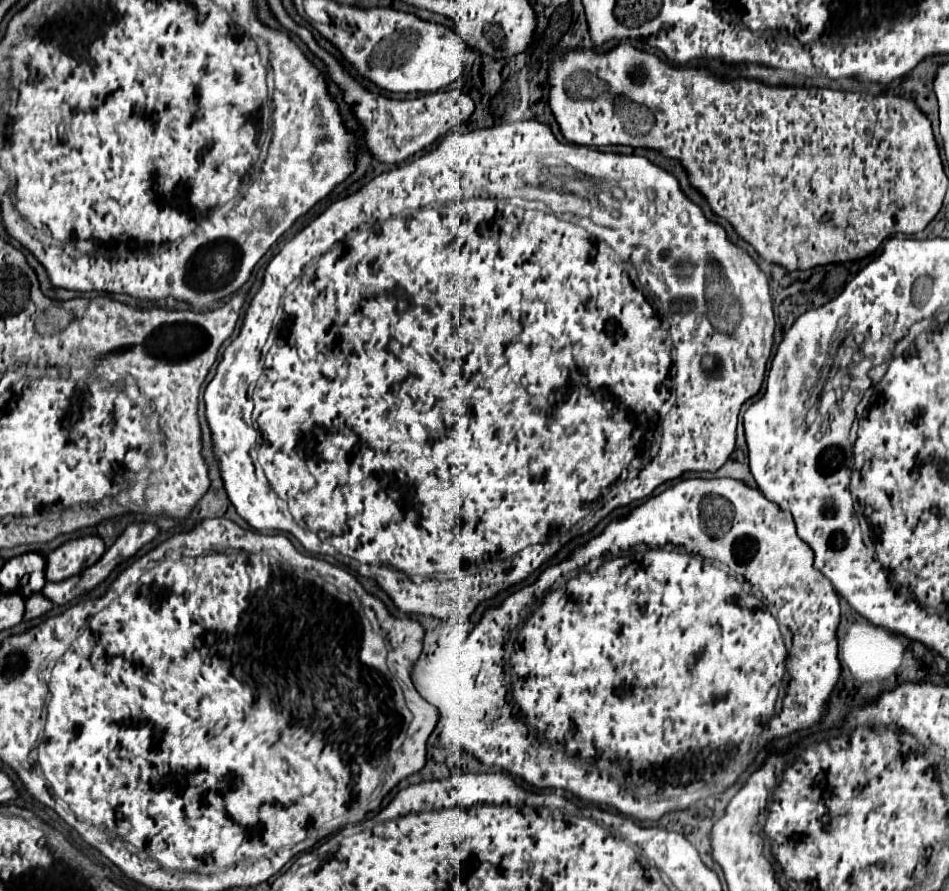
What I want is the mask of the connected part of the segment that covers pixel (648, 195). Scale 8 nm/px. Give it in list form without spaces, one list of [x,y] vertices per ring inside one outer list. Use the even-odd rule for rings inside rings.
[[[507,122],[507,123],[501,123],[501,124],[496,124],[496,125],[494,125],[494,126],[492,126],[492,127],[488,127],[488,128],[483,128],[483,130],[473,130],[473,132],[467,132],[467,134],[459,134],[459,132],[453,132],[453,134],[449,134],[449,136],[445,136],[445,138],[443,138],[443,140],[441,140],[441,142],[439,142],[439,146],[435,146],[435,148],[433,148],[433,150],[431,150],[431,152],[427,152],[427,154],[423,154],[423,156],[419,156],[419,158],[415,158],[415,160],[411,160],[411,162],[407,162],[407,164],[401,164],[401,166],[395,166],[395,168],[393,168],[393,170],[389,170],[389,172],[383,172],[383,174],[381,174],[381,176],[377,176],[377,178],[373,178],[373,180],[371,180],[371,182],[369,182],[369,184],[365,184],[365,186],[363,186],[363,188],[361,188],[361,190],[359,190],[359,192],[355,192],[355,194],[351,194],[351,196],[347,196],[347,198],[343,198],[343,200],[337,200],[337,202],[335,202],[335,204],[331,204],[331,206],[329,206],[329,208],[327,208],[327,210],[325,210],[325,212],[323,212],[323,214],[319,214],[319,216],[317,216],[317,218],[315,218],[315,220],[313,220],[313,222],[311,222],[311,224],[309,224],[309,226],[305,226],[305,228],[303,228],[303,230],[301,230],[301,232],[299,232],[299,234],[297,234],[297,236],[295,236],[295,238],[293,238],[293,240],[291,240],[291,242],[287,242],[287,244],[285,244],[285,246],[283,246],[283,248],[281,248],[281,252],[279,252],[279,254],[277,254],[277,256],[275,256],[275,258],[273,258],[273,260],[271,260],[271,264],[269,264],[269,266],[267,266],[267,272],[265,272],[265,280],[263,280],[263,284],[261,284],[261,290],[259,290],[259,292],[257,292],[257,296],[255,296],[255,298],[253,298],[253,302],[251,302],[251,306],[249,306],[249,310],[247,310],[247,314],[245,314],[245,320],[243,320],[243,328],[241,328],[241,332],[239,332],[239,336],[237,336],[237,338],[235,338],[235,340],[233,340],[233,342],[231,342],[231,344],[229,344],[229,346],[227,346],[227,348],[225,348],[225,352],[223,352],[223,358],[221,358],[221,362],[219,362],[219,366],[217,366],[217,374],[215,374],[215,378],[213,378],[213,380],[211,380],[211,382],[209,382],[209,384],[207,384],[207,388],[205,388],[205,406],[207,406],[207,412],[205,412],[205,414],[207,414],[207,422],[209,422],[209,428],[211,428],[211,432],[213,432],[213,442],[215,442],[215,454],[217,454],[217,458],[219,458],[219,464],[221,464],[221,476],[223,476],[223,482],[225,482],[225,490],[227,490],[227,496],[229,496],[229,500],[231,500],[231,504],[233,504],[233,506],[235,506],[235,510],[237,510],[237,514],[239,514],[239,516],[241,516],[241,518],[243,518],[243,520],[245,520],[245,522],[247,522],[247,524],[249,524],[249,526],[251,526],[251,528],[255,528],[255,530],[259,530],[259,532],[271,532],[271,530],[281,530],[281,532],[291,532],[291,534],[293,534],[293,536],[295,536],[295,538],[297,538],[297,540],[299,540],[299,542],[301,542],[301,544],[303,544],[303,546],[305,546],[305,548],[307,548],[307,551],[308,551],[308,552],[310,552],[310,553],[315,553],[315,554],[329,554],[329,556],[335,556],[335,558],[337,558],[337,560],[338,560],[338,561],[339,561],[339,562],[340,562],[340,563],[341,563],[341,564],[343,564],[343,565],[345,565],[345,566],[347,566],[347,567],[349,567],[349,568],[350,568],[350,569],[351,569],[351,570],[352,570],[352,571],[355,571],[355,572],[356,572],[356,573],[357,573],[357,574],[359,574],[359,575],[361,575],[361,576],[366,576],[366,577],[369,577],[369,574],[373,574],[373,580],[375,580],[375,582],[377,582],[377,584],[379,584],[379,588],[381,588],[381,590],[383,590],[383,592],[387,592],[387,596],[389,596],[389,598],[391,598],[391,600],[393,600],[393,602],[395,602],[395,606],[397,606],[397,608],[399,608],[399,610],[401,610],[401,612],[403,612],[403,614],[425,614],[425,616],[433,616],[433,618],[439,618],[439,620],[443,620],[443,622],[451,622],[451,620],[453,620],[453,618],[455,618],[455,616],[461,616],[461,618],[469,618],[469,616],[471,616],[471,614],[473,614],[473,612],[475,612],[475,608],[477,608],[477,606],[479,606],[479,604],[481,604],[481,602],[485,602],[485,600],[491,600],[491,598],[495,598],[495,596],[497,596],[497,594],[499,594],[499,592],[503,592],[503,590],[507,590],[507,588],[509,588],[509,586],[515,586],[515,584],[519,584],[519,582],[523,582],[523,580],[525,580],[525,578],[527,578],[527,576],[529,576],[529,574],[533,574],[533,572],[535,572],[535,570],[537,570],[537,568],[539,568],[539,566],[541,566],[541,564],[543,564],[543,562],[545,562],[545,560],[551,560],[551,558],[553,558],[553,556],[555,556],[555,554],[556,554],[556,553],[557,553],[557,552],[558,552],[558,550],[559,550],[559,549],[560,549],[560,548],[561,548],[561,546],[562,546],[562,545],[563,545],[563,543],[561,543],[561,542],[560,542],[560,541],[556,541],[556,540],[552,540],[552,542],[550,542],[550,541],[548,541],[548,542],[546,542],[546,543],[545,543],[545,536],[547,536],[547,540],[551,540],[551,538],[553,538],[553,536],[559,536],[559,534],[561,534],[561,532],[565,532],[565,530],[571,530],[571,526],[575,526],[575,524],[577,524],[577,522],[579,522],[579,520],[583,520],[583,518],[584,518],[584,517],[585,517],[585,516],[586,516],[586,515],[585,515],[585,514],[587,514],[587,516],[589,516],[589,520],[587,520],[587,532],[589,532],[589,530],[593,530],[593,528],[595,528],[595,526],[597,526],[597,524],[599,524],[599,522],[601,522],[601,520],[603,520],[603,518],[605,518],[605,516],[609,516],[609,514],[611,514],[611,512],[613,512],[613,510],[615,510],[615,508],[621,508],[621,506],[627,506],[627,504],[631,504],[631,502],[635,502],[635,500],[641,500],[641,498],[647,498],[647,496],[649,496],[649,494],[653,494],[653,490],[655,490],[655,488],[657,488],[657,486],[661,486],[661,484],[665,484],[665,482],[669,482],[669,480],[673,480],[673,478],[679,478],[679,476],[681,476],[681,474],[685,474],[685,472],[717,472],[717,470],[719,470],[719,468],[721,468],[721,466],[723,466],[723,464],[725,464],[725,462],[727,462],[727,460],[729,460],[729,456],[731,456],[731,454],[733,454],[733,450],[735,450],[735,428],[737,428],[737,416],[739,416],[739,412],[741,412],[741,406],[743,406],[743,404],[745,404],[745,402],[747,402],[747,400],[749,400],[749,398],[753,398],[753,396],[755,396],[755,394],[757,394],[757,392],[759,392],[759,390],[761,390],[761,384],[763,384],[763,376],[765,376],[765,368],[767,368],[767,360],[769,360],[769,356],[771,356],[771,348],[773,348],[773,334],[775,334],[775,320],[773,320],[773,310],[771,310],[771,296],[769,296],[769,284],[767,284],[767,276],[765,276],[765,274],[763,274],[763,272],[761,272],[761,270],[759,270],[759,266],[757,266],[757,264],[755,264],[755,262],[753,262],[753,260],[751,260],[751,256],[749,256],[749,254],[747,254],[747,252],[745,252],[745,250],[741,250],[741,248],[739,248],[739,246],[735,246],[735,244],[731,244],[731,242],[729,242],[729,240],[727,240],[727,234],[725,234],[725,230],[723,230],[723,228],[721,228],[721,226],[719,226],[719,224],[715,224],[715,222],[709,222],[709,220],[707,220],[707,218],[705,218],[705,216],[703,216],[703,212],[701,212],[701,208],[699,208],[699,206],[695,206],[695,204],[693,204],[693,202],[691,202],[691,200],[689,200],[689,198],[687,198],[687,196],[685,196],[685,194],[683,194],[683,192],[681,192],[681,188],[679,188],[679,182],[677,182],[677,178],[675,178],[675,176],[673,176],[673,174],[669,174],[669,172],[665,172],[665,170],[663,170],[663,168],[659,168],[659,166],[655,166],[655,164],[651,164],[651,162],[649,162],[649,160],[647,160],[647,158],[643,158],[643,156],[637,156],[637,154],[613,154],[613,152],[601,152],[601,150],[595,150],[595,148],[587,148],[587,146],[577,146],[577,144],[561,144],[561,142],[557,142],[557,138],[555,138],[555,136],[553,136],[553,134],[551,134],[551,132],[549,132],[549,126],[541,126],[541,124],[533,124],[533,126],[531,126],[531,122]],[[545,164],[547,164],[547,166],[549,166],[549,172],[559,172],[559,170],[575,170],[575,174],[557,174],[557,190],[549,190],[549,194],[553,194],[553,198],[557,198],[557,206],[561,206],[561,212],[577,212],[577,214],[579,214],[579,216],[585,216],[585,218],[609,218],[609,228],[613,228],[613,230],[617,230],[617,232],[619,232],[619,234],[621,234],[621,238],[619,238],[619,242],[617,242],[617,244],[615,244],[615,246],[611,246],[611,244],[609,244],[609,242],[605,242],[605,240],[599,240],[599,238],[593,238],[593,236],[591,236],[591,234],[589,234],[589,232],[587,232],[587,230],[583,230],[583,228],[581,228],[581,226],[577,226],[577,224],[573,224],[573,222],[563,222],[563,220],[559,220],[559,218],[555,218],[555,216],[551,216],[551,214],[537,214],[537,212],[535,212],[535,214],[533,214],[533,212],[527,212],[527,210],[519,210],[519,212],[521,212],[521,214],[515,214],[515,212],[517,212],[517,210],[515,210],[515,206],[511,206],[511,204],[509,204],[509,200],[511,200],[511,198],[513,198],[513,196],[521,196],[521,198],[523,198],[523,188],[533,188],[533,186],[537,186],[537,182],[539,182],[539,180],[537,180],[537,176],[539,176],[539,170],[541,170],[541,172],[545,172]],[[721,262],[725,262],[725,276],[727,276],[727,280],[729,280],[729,284],[731,284],[731,288],[733,288],[733,294],[735,294],[735,298],[737,298],[737,302],[739,302],[739,304],[741,304],[741,320],[739,320],[739,324],[737,324],[737,328],[735,328],[735,330],[733,330],[733,334],[725,334],[725,332],[719,332],[719,330],[715,330],[715,328],[713,328],[713,326],[711,326],[711,322],[709,322],[709,318],[707,318],[707,300],[705,300],[705,268],[707,268],[707,266],[721,266]],[[285,296],[287,296],[287,298],[285,298],[285,312],[283,312],[283,308],[282,308],[282,307],[279,307],[279,304],[280,304],[280,305],[281,305],[281,304],[282,304],[282,302],[283,302],[283,298],[284,298],[284,297],[285,297]],[[659,306],[661,306],[661,308],[663,308],[663,312],[669,312],[669,316],[667,316],[667,318],[665,318],[665,316],[663,316],[663,312],[661,312],[661,310],[659,310]],[[278,325],[279,325],[279,334],[277,334],[277,338],[275,338],[275,342],[273,342],[273,346],[271,346],[271,348],[269,348],[269,352],[267,352],[267,354],[265,354],[265,362],[263,362],[263,364],[261,364],[261,359],[262,359],[262,351],[263,351],[263,347],[264,347],[264,346],[265,346],[265,344],[266,344],[266,342],[267,342],[267,339],[268,339],[268,337],[269,337],[269,334],[270,334],[270,331],[272,331],[272,330],[273,330],[273,329],[275,329],[275,328],[276,328],[276,327],[277,327],[277,326],[278,326]],[[705,354],[707,354],[707,356],[713,356],[713,358],[715,358],[715,370],[705,370],[705,368],[703,368],[703,366],[701,366],[701,360],[703,360],[703,356],[705,356]],[[655,446],[659,446],[659,450],[657,450],[657,456],[655,456],[655,458],[653,458],[653,460],[651,460],[651,462],[649,462],[649,464],[647,464],[647,466],[645,466],[645,468],[643,468],[643,470],[641,470],[641,466],[643,466],[643,464],[645,464],[645,462],[647,462],[647,460],[649,460],[649,456],[651,456],[651,448],[655,448]],[[631,468],[639,468],[639,470],[641,470],[641,472],[639,472],[639,476],[637,476],[637,478],[633,478],[633,480],[629,480],[629,482],[627,482],[627,478],[629,478],[629,472],[631,472]],[[623,482],[627,482],[627,484],[625,484],[625,486],[623,486],[623,490],[625,490],[625,494],[627,494],[627,496],[625,496],[625,500],[623,500],[623,502],[613,502],[613,504],[611,504],[611,506],[609,506],[609,508],[605,508],[605,510],[597,510],[597,508],[593,508],[593,506],[595,506],[595,502],[597,502],[597,500],[599,500],[599,498],[601,498],[601,496],[603,496],[603,498],[607,498],[607,490],[609,490],[609,486],[613,486],[613,488],[617,488],[617,486],[621,486],[621,484],[623,484]],[[411,492],[415,492],[415,498],[417,498],[417,500],[419,500],[419,502],[417,502],[417,500],[415,500],[415,502],[411,502],[411,506],[413,506],[413,510],[407,510],[407,498],[409,498],[409,494],[411,494]],[[383,566],[387,566],[387,568],[391,568],[391,572],[389,572],[389,574],[383,574]],[[435,574],[453,574],[453,580],[439,580],[439,578],[435,578]],[[409,576],[427,576],[427,578],[423,578],[423,580],[421,580],[421,586],[419,586],[419,584],[415,584],[415,582],[413,582],[413,580],[411,580],[411,578],[409,578]]]

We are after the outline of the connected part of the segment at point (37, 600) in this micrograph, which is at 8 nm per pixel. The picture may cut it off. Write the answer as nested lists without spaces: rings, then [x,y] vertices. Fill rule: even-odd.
[[[33,594],[25,600],[25,614],[23,620],[33,620],[39,618],[43,614],[47,614],[53,608],[53,604],[49,600],[45,600],[41,594]]]

